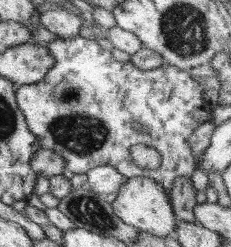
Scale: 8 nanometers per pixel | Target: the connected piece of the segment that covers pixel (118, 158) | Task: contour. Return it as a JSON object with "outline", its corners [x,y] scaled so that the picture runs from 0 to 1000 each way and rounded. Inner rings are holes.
{"outline":[[[346,142],[312,158],[247,158],[203,190],[238,231],[229,275],[152,340],[74,348],[69,409],[104,462],[126,526],[160,555],[186,599],[234,607],[286,648],[286,688],[325,704],[368,704],[437,668],[498,672],[541,725],[623,713],[675,729],[714,785],[740,785],[749,737],[779,713],[827,725],[848,660],[831,599],[805,575],[835,530],[918,486],[922,429],[887,409],[879,352],[814,291],[706,251],[680,275],[610,283],[567,247],[506,247],[481,206],[446,198],[420,166]],[[602,494],[636,510],[636,543],[593,534],[567,502]],[[628,583],[697,615],[706,656],[684,680],[606,680],[567,640],[567,591]]]}

